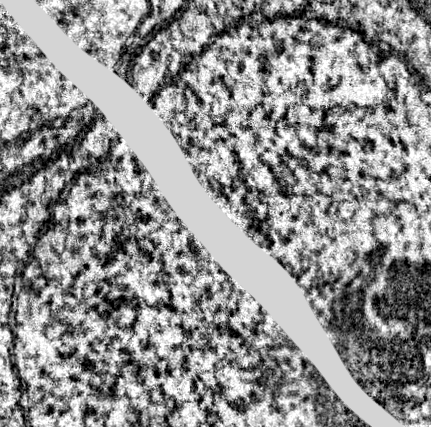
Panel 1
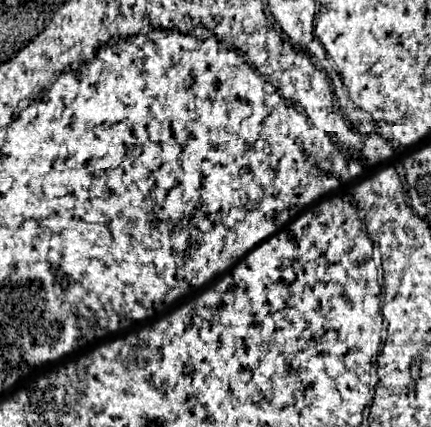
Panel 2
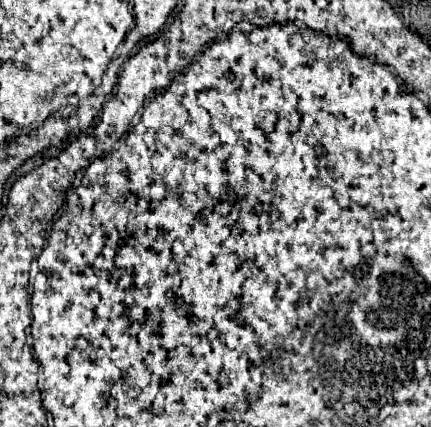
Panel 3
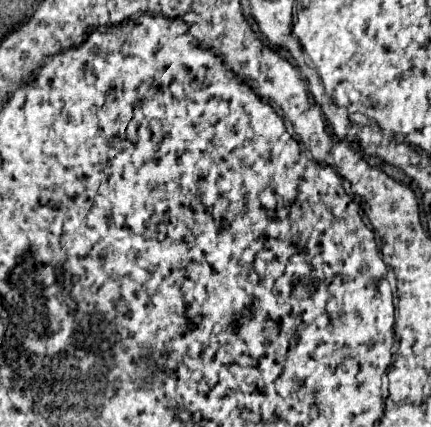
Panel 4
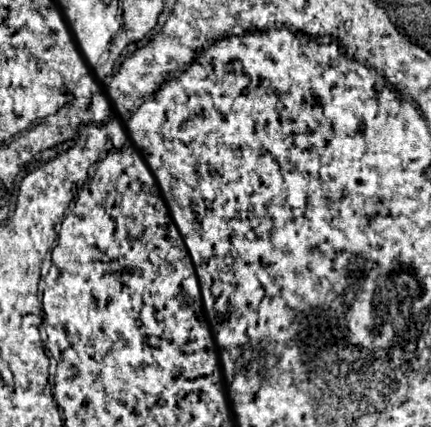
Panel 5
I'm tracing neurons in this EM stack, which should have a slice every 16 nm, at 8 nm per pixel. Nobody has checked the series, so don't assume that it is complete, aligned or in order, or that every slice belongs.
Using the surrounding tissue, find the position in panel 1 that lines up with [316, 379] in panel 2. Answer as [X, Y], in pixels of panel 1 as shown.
[82, 403]

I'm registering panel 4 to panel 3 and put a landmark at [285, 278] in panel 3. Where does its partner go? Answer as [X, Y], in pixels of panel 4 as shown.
[140, 287]

